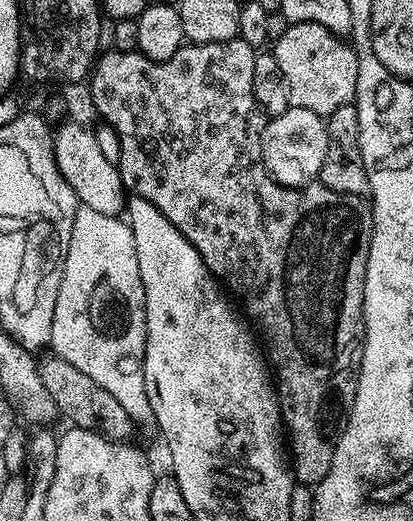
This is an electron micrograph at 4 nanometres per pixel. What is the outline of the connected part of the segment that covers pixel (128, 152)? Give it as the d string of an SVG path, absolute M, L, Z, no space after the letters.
M239 37L219 43L187 42L176 54L168 57L168 61L152 61L141 55L138 50L107 51L107 55L105 52L95 62L88 76L88 84L90 83L90 99L94 102L99 117L114 130L114 135L118 138L116 166L122 178L123 188L130 195L139 195L144 197L144 201L152 201L152 205L156 205L156 209L160 209L160 213L164 213L164 217L168 217L168 221L172 221L172 225L176 225L176 229L180 229L180 233L184 233L186 240L197 249L215 280L222 282L223 279L242 298L247 311L245 314L264 344L264 351L268 356L273 378L276 380L278 405L282 409L282 421L285 434L288 436L288 451L292 456L295 480L302 485L317 485L324 481L328 469L332 469L332 453L336 453L336 445L348 425L352 405L356 401L358 370L362 364L362 350L366 344L364 277L374 232L374 213L371 204L361 195L341 195L321 185L302 186L299 189L282 187L266 171L262 160L261 139L268 119L253 96L253 63L256 49L248 41Z

